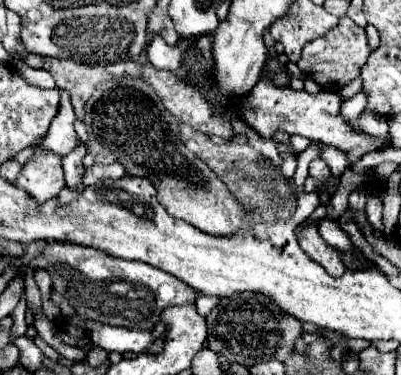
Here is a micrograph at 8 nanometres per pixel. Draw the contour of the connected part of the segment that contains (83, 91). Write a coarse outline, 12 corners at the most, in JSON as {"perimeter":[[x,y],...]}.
{"perimeter":[[46,57],[44,69],[70,91],[82,119],[96,85],[110,77],[100,65]]}

